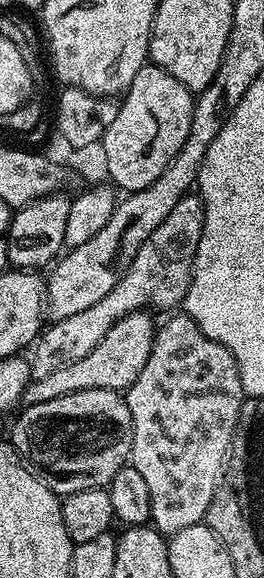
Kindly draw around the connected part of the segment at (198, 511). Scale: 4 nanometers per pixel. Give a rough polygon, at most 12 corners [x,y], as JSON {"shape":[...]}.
{"shape":[[187,314],[123,394],[165,535],[203,522],[246,398]]}

